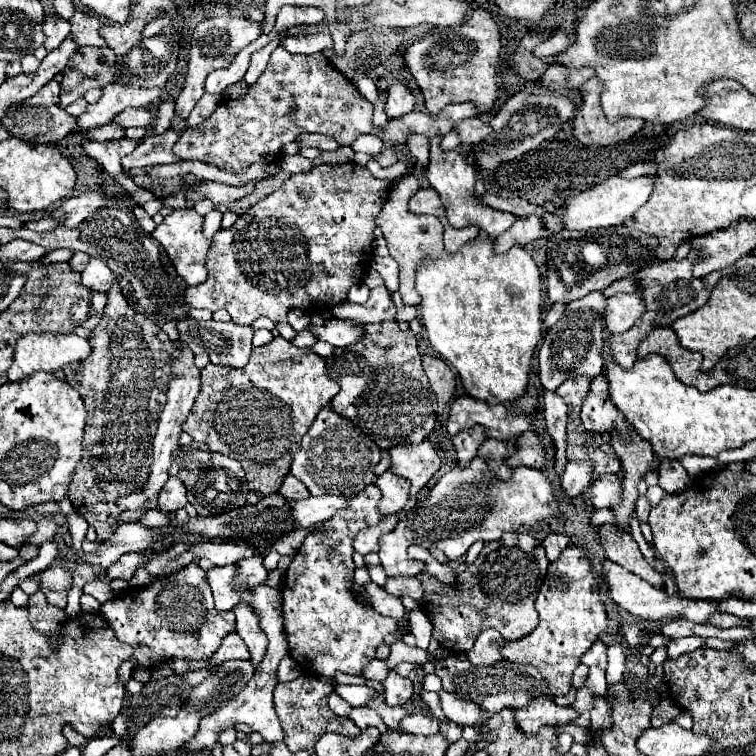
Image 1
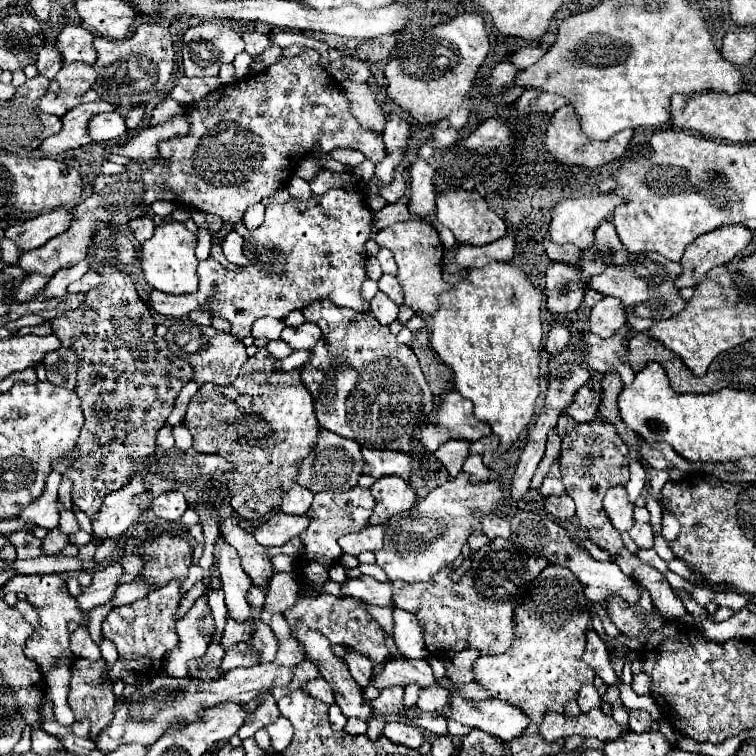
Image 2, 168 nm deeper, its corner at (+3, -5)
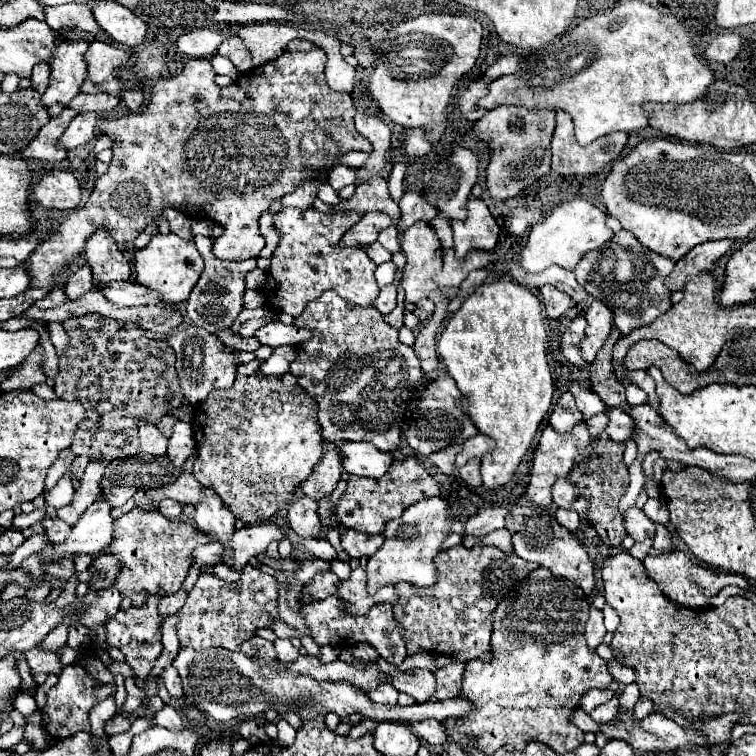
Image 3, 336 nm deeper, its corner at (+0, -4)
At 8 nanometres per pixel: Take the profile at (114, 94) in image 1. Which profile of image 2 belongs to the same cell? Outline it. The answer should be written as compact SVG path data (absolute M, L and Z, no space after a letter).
M96 100L90 104L80 104L76 108L72 108L70 112L66 112L62 116L62 130L50 138L46 138L40 144L40 150L44 152L44 156L54 156L72 148L80 148L92 142L92 138L88 136L88 120L92 120L92 116L100 114L100 112L114 112L116 106L108 104L104 100Z

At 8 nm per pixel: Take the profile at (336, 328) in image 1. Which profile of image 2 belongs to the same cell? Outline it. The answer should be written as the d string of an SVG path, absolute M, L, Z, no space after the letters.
M304 322L298 328L284 328L282 332L282 340L288 342L294 350L310 350L322 336L322 330L312 322Z

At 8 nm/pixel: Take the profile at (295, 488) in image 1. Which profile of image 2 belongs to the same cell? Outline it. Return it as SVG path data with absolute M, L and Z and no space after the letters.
M292 484L288 492L284 492L280 500L280 510L286 514L306 514L312 504L312 492L302 488L300 484Z

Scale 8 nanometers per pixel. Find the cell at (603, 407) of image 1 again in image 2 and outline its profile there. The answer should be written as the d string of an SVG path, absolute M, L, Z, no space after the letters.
M582 386L576 392L574 402L564 410L564 414L572 416L576 422L592 422L598 406L600 406L600 394L588 386Z

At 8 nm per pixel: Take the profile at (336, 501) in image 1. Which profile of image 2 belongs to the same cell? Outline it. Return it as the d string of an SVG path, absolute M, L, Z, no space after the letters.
M278 512L254 532L254 538L262 546L282 546L288 540L300 536L300 532L308 528L308 524L310 524L310 518L306 514L288 516L284 512Z

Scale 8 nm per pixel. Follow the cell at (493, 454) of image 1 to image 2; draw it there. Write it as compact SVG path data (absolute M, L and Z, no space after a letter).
M470 454L470 456L466 458L462 470L470 474L470 482L472 482L472 484L476 484L476 482L486 482L486 480L490 480L490 474L492 474L490 468L484 466L480 454Z

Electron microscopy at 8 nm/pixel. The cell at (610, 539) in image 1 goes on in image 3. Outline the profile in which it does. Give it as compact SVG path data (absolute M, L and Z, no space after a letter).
M599 413L595 417L587 419L587 427L593 437L593 457L587 463L573 469L571 475L567 477L567 481L571 481L579 489L579 493L589 499L589 523L599 533L601 541L609 547L617 547L627 537L627 531L623 527L623 515L617 509L621 495L629 487L629 471L627 471L627 465L623 463L625 445L609 439L609 435L605 431L607 413Z

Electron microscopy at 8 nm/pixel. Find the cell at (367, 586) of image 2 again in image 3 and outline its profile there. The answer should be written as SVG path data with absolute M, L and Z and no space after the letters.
M325 571L323 575L315 575L313 581L303 585L301 597L309 595L313 601L321 601L321 599L325 599L329 595L337 595L337 587L335 587L337 581L339 581L337 575L331 573L331 571Z

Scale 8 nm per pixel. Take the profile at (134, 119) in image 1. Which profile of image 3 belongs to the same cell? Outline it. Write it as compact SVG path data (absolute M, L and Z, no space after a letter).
M79 113L75 119L71 119L69 127L65 129L65 133L59 139L59 145L65 151L71 151L79 145L89 143L95 137L101 121L103 121L103 117L99 117L97 113Z

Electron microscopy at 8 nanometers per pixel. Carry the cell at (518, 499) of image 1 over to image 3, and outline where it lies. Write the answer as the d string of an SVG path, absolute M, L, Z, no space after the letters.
M431 497L419 501L403 511L401 517L391 519L385 527L385 541L381 549L369 557L367 563L367 593L375 595L385 585L407 581L415 587L429 587L437 579L433 559L439 555L439 545L447 537L447 529L455 519L449 515L445 497Z

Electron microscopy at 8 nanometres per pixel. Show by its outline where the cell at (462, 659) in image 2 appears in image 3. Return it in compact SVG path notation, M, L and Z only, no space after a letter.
M453 659L447 667L433 673L437 681L437 689L435 689L435 695L431 695L431 701L443 701L443 699L457 697L461 689L461 679L463 679L463 667L465 663Z

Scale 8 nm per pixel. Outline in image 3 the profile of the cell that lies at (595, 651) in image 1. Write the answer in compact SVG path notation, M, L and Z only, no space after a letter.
M589 607L589 621L587 621L587 627L585 627L585 639L587 639L587 645L591 649L595 649L601 641L603 641L603 635L607 633L605 625L603 625L603 613L597 609L597 607Z

